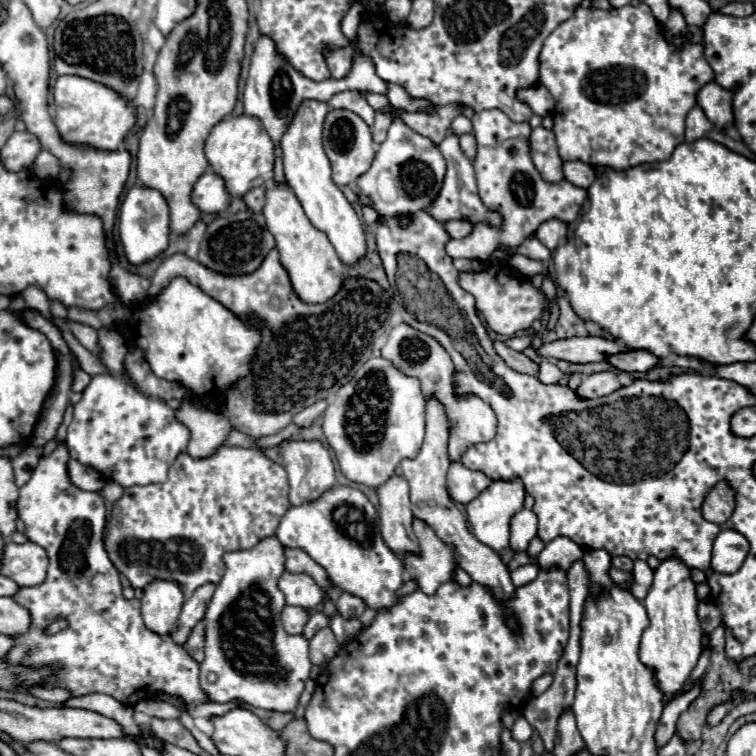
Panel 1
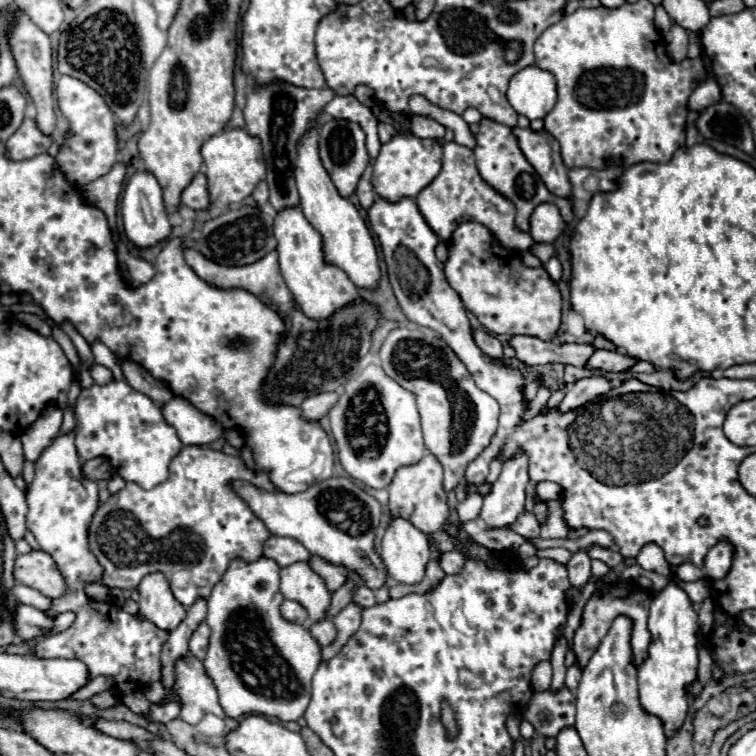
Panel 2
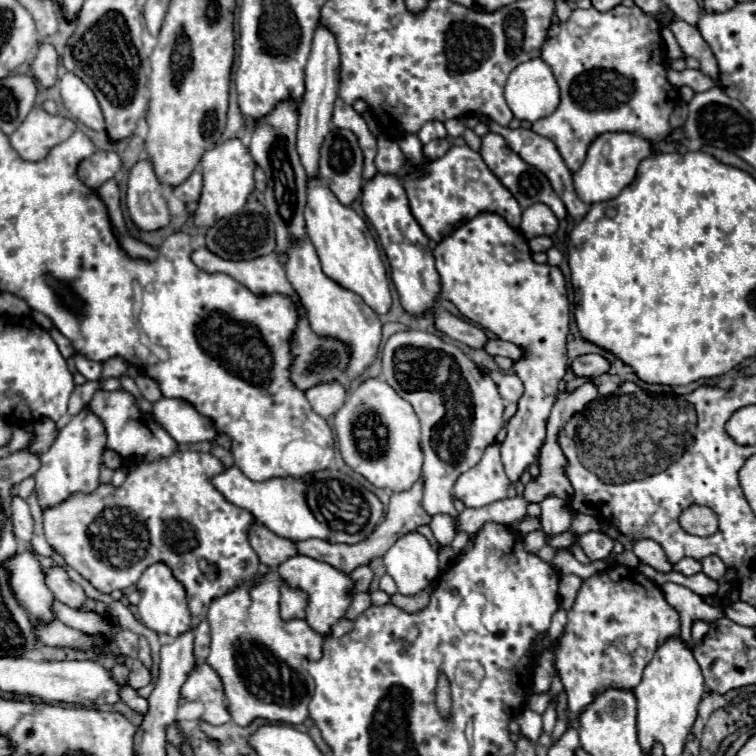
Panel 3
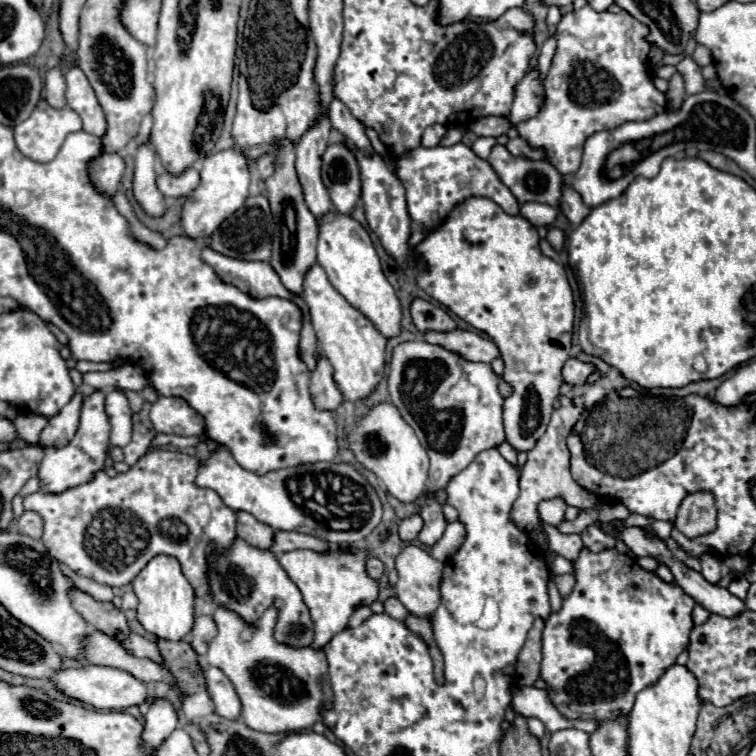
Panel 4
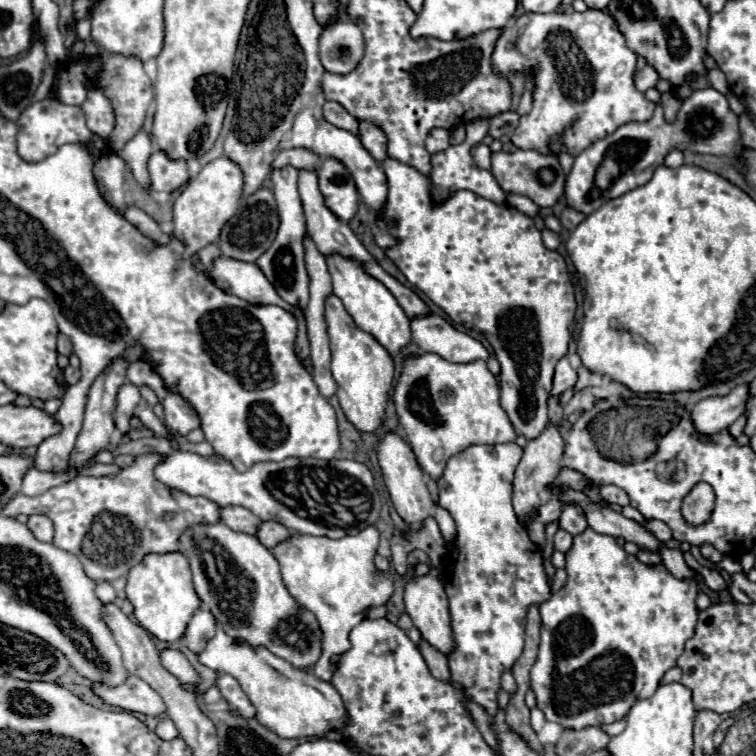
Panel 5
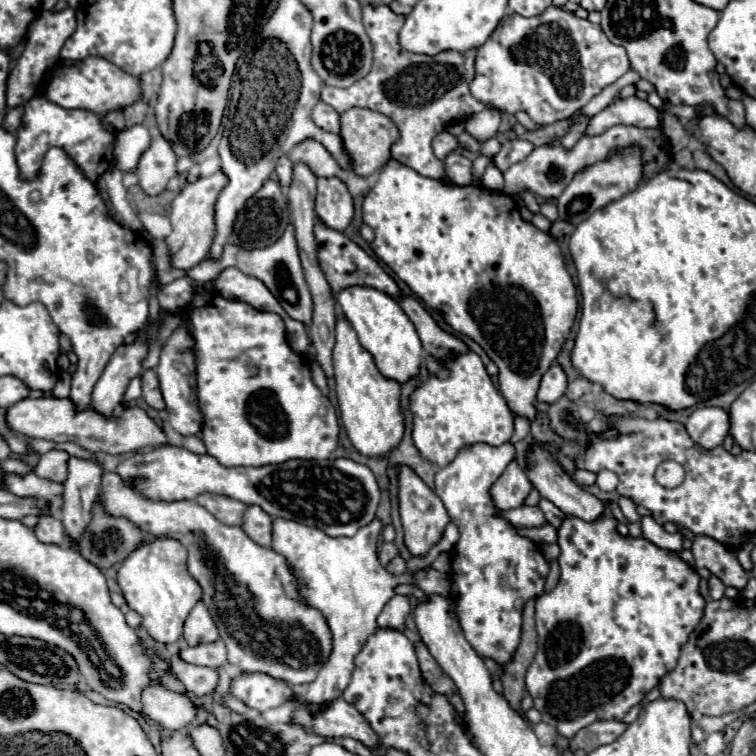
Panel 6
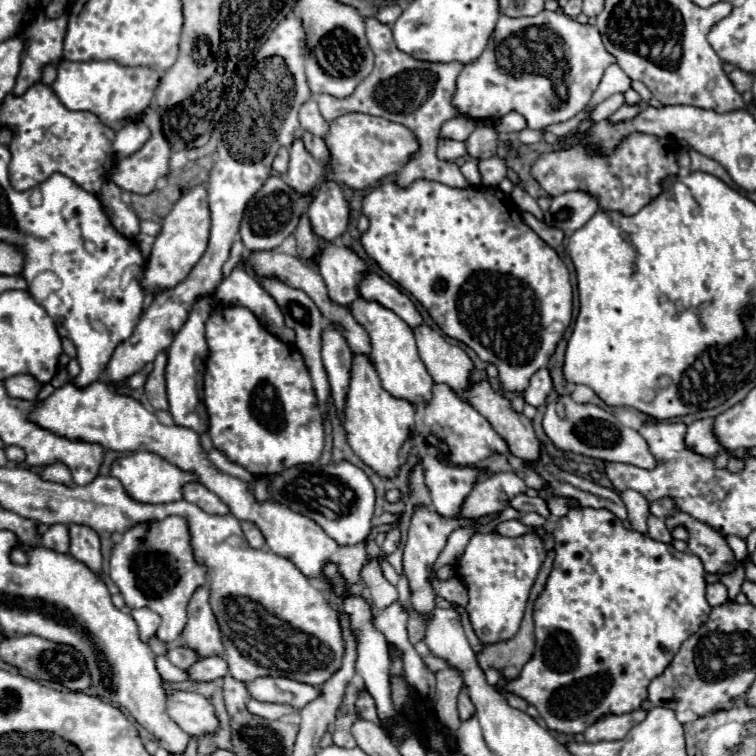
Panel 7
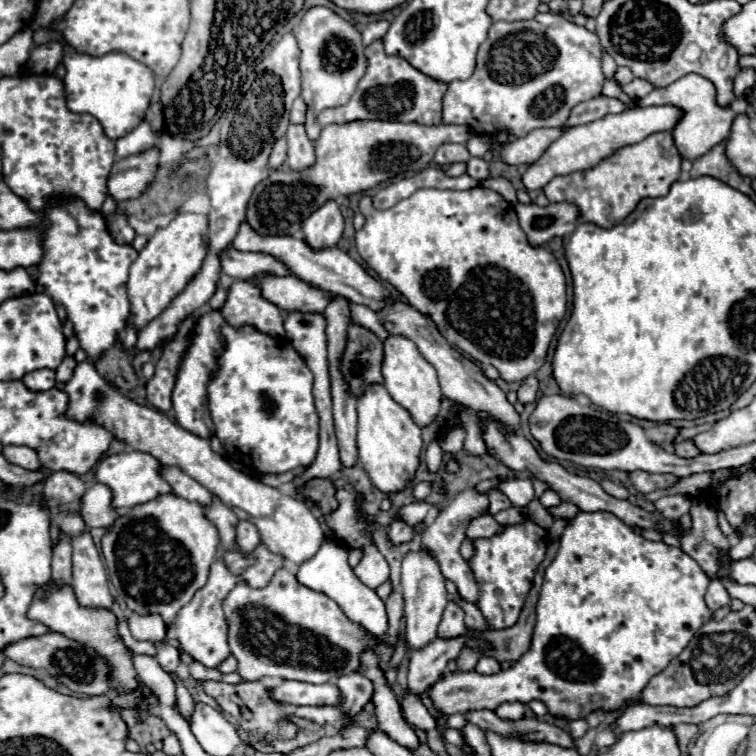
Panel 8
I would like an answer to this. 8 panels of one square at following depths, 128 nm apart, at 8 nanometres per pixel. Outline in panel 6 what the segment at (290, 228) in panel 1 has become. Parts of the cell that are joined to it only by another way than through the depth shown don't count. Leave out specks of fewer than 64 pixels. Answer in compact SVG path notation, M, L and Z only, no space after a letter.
M342 312L336 314L336 344L332 350L332 366L340 416L352 444L366 456L386 456L392 448L398 446L404 434L400 384L380 374L372 354L358 342L354 328Z

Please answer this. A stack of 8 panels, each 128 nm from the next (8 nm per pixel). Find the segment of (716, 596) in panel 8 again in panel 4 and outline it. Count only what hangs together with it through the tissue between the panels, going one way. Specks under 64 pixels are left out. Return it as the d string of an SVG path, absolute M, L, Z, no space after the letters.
M704 554L700 556L700 564L702 564L702 576L710 582L710 584L716 584L720 580L720 572L722 572L722 562L710 554Z

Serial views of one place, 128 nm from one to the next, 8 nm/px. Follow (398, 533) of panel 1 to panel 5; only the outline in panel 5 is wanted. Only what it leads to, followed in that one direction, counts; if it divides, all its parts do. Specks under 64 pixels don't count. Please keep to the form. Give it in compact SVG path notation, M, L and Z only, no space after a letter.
M430 566L430 572L424 576L406 576L406 580L404 580L404 606L406 606L406 612L412 618L414 626L420 630L420 634L434 648L438 648L442 654L448 654L454 648L448 598L444 592L444 584L440 580L440 568Z

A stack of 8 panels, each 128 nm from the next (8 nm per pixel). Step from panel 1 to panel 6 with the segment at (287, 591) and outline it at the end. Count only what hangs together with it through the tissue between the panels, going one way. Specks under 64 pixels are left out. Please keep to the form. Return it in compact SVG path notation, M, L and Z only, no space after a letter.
M274 518L272 550L286 558L292 574L296 576L302 600L322 612L332 632L332 652L320 668L316 680L296 686L298 696L302 700L308 700L308 704L324 704L324 700L340 698L340 692L344 692L344 688L348 686L348 676L352 676L352 656L356 656L360 640L376 630L376 616L382 612L384 604L396 594L394 588L398 584L410 584L428 594L450 594L446 574L434 568L416 570L414 574L410 570L402 574L390 574L376 556L376 540L380 530L382 522L374 518L368 526L360 528L356 536L330 538L318 528L308 528L304 524L296 524L294 520Z

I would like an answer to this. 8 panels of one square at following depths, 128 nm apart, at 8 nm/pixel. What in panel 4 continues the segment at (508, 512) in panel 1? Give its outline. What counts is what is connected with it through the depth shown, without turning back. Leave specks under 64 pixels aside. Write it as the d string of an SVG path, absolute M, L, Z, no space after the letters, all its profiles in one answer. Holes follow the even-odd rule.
M464 200L464 204L448 216L444 228L428 232L426 240L414 248L414 252L430 266L428 270L422 270L420 266L414 268L412 274L418 286L440 304L448 306L458 318L472 324L476 330L486 332L498 344L506 364L502 378L514 386L514 394L504 400L504 430L506 442L516 452L532 450L546 432L554 402L564 384L562 366L570 358L572 346L574 302L566 270L562 264L546 258L540 252L538 242L536 228L532 228L522 216L508 216L498 204L492 204L492 200ZM530 278L534 280L532 286L528 284Z

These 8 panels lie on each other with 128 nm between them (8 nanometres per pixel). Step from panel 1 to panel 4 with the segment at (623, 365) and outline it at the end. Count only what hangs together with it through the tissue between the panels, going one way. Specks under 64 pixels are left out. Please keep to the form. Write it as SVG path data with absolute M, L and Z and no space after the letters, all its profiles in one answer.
M570 358L562 368L564 382L568 382L568 384L584 384L592 372L596 372L594 364L580 362L576 358Z

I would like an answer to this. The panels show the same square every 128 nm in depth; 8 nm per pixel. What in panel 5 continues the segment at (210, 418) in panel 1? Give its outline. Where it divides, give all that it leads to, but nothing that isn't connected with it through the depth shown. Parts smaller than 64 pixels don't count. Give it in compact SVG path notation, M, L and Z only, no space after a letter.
M168 392L168 396L162 400L162 408L164 408L166 426L178 434L188 434L190 430L200 426L196 410L182 396L174 392Z

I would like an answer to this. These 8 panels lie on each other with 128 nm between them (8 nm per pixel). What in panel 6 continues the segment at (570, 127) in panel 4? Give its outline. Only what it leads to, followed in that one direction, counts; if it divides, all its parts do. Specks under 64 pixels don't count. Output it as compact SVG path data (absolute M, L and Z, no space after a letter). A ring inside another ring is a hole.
M550 6L540 16L526 18L510 12L500 20L492 36L478 48L476 78L470 84L470 90L478 100L492 104L496 110L504 110L510 114L524 110L538 126L548 126L574 116L576 110L586 106L606 86L614 84L622 74L626 74L628 68L630 62L626 50L612 44L600 24L592 24L590 20L582 20L572 12ZM638 96L620 99L594 115L590 119L584 135L599 135L618 124L636 126L636 128L658 128L660 112Z

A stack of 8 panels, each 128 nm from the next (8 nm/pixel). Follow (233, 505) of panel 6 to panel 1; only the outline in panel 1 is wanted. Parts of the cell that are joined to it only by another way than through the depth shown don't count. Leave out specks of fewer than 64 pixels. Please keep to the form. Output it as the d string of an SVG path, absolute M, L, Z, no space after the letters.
M286 548L284 554L286 554L286 570L288 570L288 572L312 576L314 582L316 582L322 590L324 590L324 588L332 588L326 570L324 570L316 560L312 560L304 550Z

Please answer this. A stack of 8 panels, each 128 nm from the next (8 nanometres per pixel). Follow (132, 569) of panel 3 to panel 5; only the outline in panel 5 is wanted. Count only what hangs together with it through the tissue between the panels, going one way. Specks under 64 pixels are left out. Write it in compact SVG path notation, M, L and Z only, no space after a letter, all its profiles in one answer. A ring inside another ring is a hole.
M146 452L134 458L134 462L128 468L122 468L116 476L76 476L74 480L54 486L50 490L46 490L40 496L24 496L24 494L16 494L8 508L4 508L6 516L18 516L18 514L44 514L52 520L54 524L54 546L60 550L66 550L74 556L80 558L84 572L88 578L92 580L116 580L128 574L130 568L134 568L138 562L142 562L142 558L146 554L168 554L168 552L178 552L178 540L180 536L188 530L188 526L194 524L214 524L220 522L220 506L216 502L212 502L210 498L204 496L188 496L186 492L180 490L172 490L168 486L164 486L162 482L158 482L154 478L154 468L164 460L164 454L156 454L156 452ZM100 514L106 516L102 518ZM166 514L172 514L170 520L166 520ZM90 536L90 538L88 538ZM86 540L90 540L90 550L84 550ZM86 552L90 552L90 556L86 556Z

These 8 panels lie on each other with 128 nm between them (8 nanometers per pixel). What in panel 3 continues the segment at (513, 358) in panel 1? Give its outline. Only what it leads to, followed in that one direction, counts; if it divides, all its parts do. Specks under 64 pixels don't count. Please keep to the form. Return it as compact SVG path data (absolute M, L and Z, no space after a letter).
M438 312L436 314L436 326L442 330L446 336L474 348L474 350L484 350L488 336L480 326L474 326L462 318L456 318L450 312Z

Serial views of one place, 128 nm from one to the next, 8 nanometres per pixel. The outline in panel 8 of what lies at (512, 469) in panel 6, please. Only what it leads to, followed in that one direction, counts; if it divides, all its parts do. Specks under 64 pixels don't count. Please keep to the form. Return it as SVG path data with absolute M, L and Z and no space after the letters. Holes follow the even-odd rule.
M514 478L514 480L502 480L496 484L496 488L500 492L504 492L516 508L526 508L530 504L530 500L534 498L534 490L532 490L532 480L528 478ZM476 488L462 490L460 494L456 494L456 498L448 506L442 508L440 516L422 532L422 544L420 544L420 548L428 548L428 552L434 552L436 560L440 562L442 576L446 580L452 580L456 584L460 596L464 596L466 600L472 600L472 602L476 602L478 584L472 576L472 570L468 568L468 562L460 556L460 544L466 538L466 528L468 528L470 520L474 520L486 512L488 512L488 492L480 494Z

